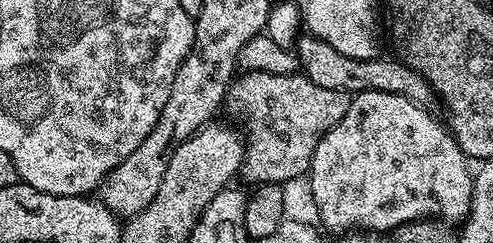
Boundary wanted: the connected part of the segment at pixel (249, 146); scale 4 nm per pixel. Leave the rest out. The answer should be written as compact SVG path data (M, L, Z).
M242 72L231 83L228 89L228 108L238 116L246 119L244 127L244 143L246 153L242 159L241 179L246 179L250 186L259 184L285 185L286 180L294 180L297 176L305 177L310 171L312 154L316 154L316 146L348 114L351 93L342 90L328 90L328 86L316 86L304 74L281 76L280 74L264 74L263 72Z

